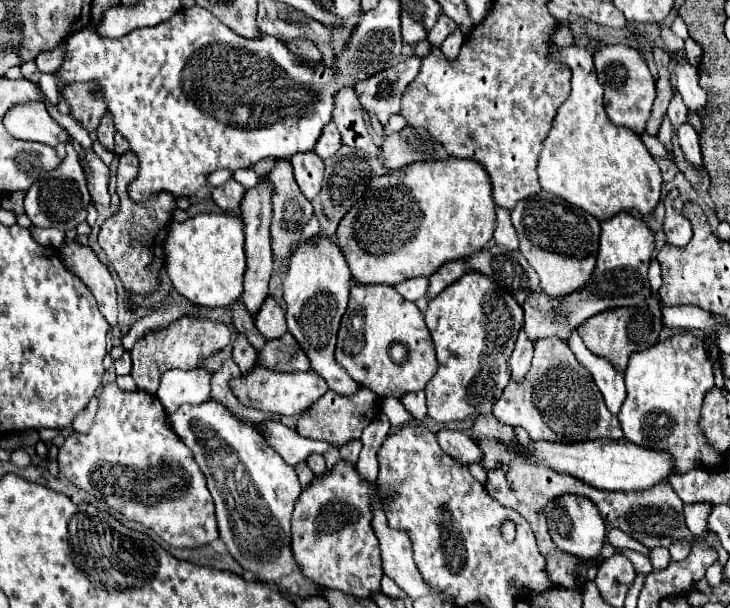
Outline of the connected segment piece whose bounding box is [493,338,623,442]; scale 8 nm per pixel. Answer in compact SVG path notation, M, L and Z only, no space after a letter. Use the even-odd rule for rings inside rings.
M543 338L535 344L531 370L521 384L507 384L493 406L493 414L503 424L525 428L533 440L577 442L593 438L623 438L619 420L607 410L591 374L577 362L569 346L557 338Z

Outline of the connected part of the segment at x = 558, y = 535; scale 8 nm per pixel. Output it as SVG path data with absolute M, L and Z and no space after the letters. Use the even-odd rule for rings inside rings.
M563 494L557 500L551 500L545 506L543 514L547 518L549 534L561 550L565 550L567 554L573 554L577 558L583 558L583 560L595 560L601 556L601 548L603 548L605 534L607 534L607 524L605 524L605 520L601 520L601 514L591 500L587 500L585 496Z

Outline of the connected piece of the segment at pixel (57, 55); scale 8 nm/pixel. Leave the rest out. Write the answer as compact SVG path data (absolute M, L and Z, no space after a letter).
M61 44L59 48L51 50L51 52L41 52L37 58L35 58L35 64L37 64L37 70L39 72L49 72L53 74L57 70L57 66L61 64L61 52L65 50L65 44Z

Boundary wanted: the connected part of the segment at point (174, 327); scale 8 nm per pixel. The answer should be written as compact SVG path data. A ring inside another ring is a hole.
M183 316L165 328L157 328L157 330L147 332L131 348L131 360L133 360L131 376L141 390L155 394L159 388L159 378L163 376L163 372L167 372L171 368L181 368L181 370L199 368L205 362L205 358L223 350L229 344L229 340L231 340L231 332L225 324L213 322L207 318Z

